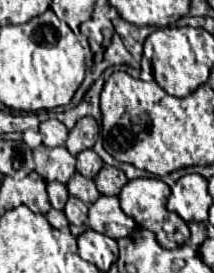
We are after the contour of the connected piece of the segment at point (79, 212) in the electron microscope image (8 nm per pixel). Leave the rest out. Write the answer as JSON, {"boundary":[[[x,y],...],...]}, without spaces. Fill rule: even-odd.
{"boundary":[[[69,196],[63,212],[65,212],[67,220],[69,220],[71,224],[75,224],[75,226],[81,226],[81,224],[87,222],[87,204],[81,202],[81,200],[75,198],[75,196]]]}

